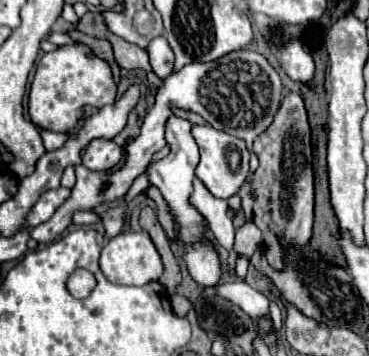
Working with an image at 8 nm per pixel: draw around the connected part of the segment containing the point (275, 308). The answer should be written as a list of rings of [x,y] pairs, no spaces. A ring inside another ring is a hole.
[[[273,300],[270,303],[270,312],[269,317],[272,319],[273,322],[273,332],[276,335],[279,330],[282,328],[283,321],[282,321],[282,311],[278,303]]]

